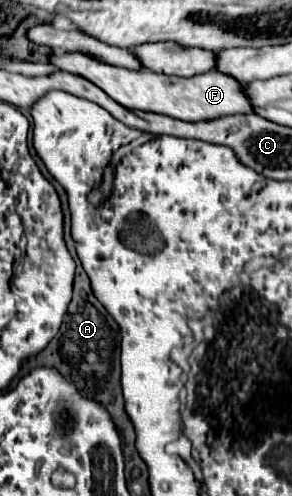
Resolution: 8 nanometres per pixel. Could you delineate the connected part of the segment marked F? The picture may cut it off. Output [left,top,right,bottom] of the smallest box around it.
[49,53,251,121]

